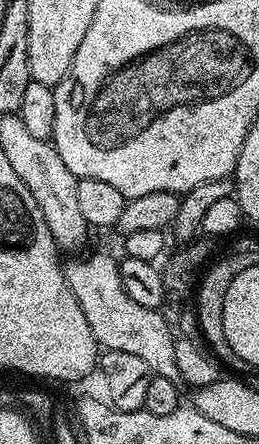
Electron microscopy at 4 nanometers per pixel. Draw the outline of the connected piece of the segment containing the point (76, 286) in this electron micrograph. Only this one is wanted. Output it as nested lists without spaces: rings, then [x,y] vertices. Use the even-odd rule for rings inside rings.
[[[107,253],[67,261],[64,275],[71,292],[77,297],[85,319],[100,346],[110,351],[134,353],[145,361],[152,374],[166,377],[180,384],[180,369],[177,367],[175,334],[165,321],[162,312],[147,309],[129,298],[121,284],[118,260]]]

